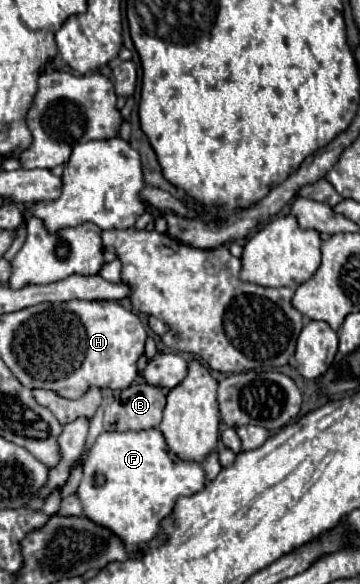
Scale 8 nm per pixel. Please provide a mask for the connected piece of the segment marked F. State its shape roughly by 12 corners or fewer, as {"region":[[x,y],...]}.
{"region":[[159,429],[101,433],[83,515],[141,547],[205,471]]}

